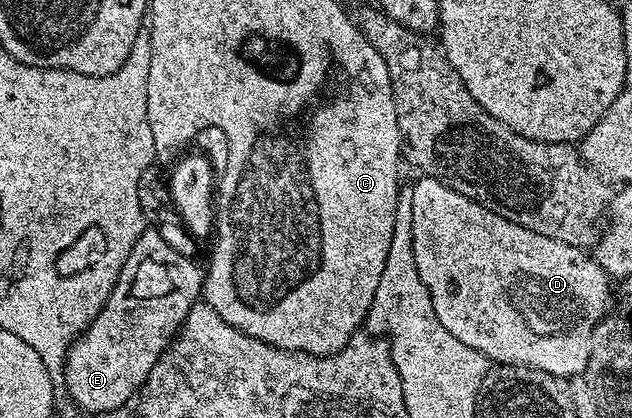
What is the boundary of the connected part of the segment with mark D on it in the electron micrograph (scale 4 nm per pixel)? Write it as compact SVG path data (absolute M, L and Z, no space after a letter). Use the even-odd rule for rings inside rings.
M421 176L412 190L412 246L414 247L414 263L422 283L428 288L434 311L438 321L454 339L462 339L466 347L474 347L474 351L484 354L489 362L502 365L529 365L535 369L546 371L550 375L576 379L588 368L590 359L590 338L594 335L597 323L609 312L614 301L614 285L603 269L585 250L574 247L570 243L562 243L558 239L550 239L546 235L538 235L534 231L526 231L526 227L518 227L518 223L510 223L510 219L502 219L502 215L494 215L477 201L471 201L466 195L446 187L438 179Z

